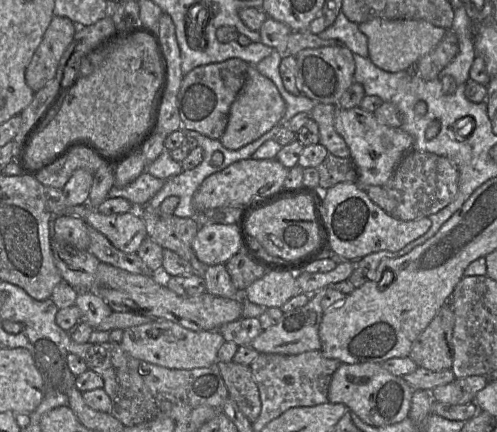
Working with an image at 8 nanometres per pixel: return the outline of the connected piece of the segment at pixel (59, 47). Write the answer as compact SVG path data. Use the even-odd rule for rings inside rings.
M54 16L25 70L27 85L37 92L54 79L61 57L74 39L77 26L67 17Z

